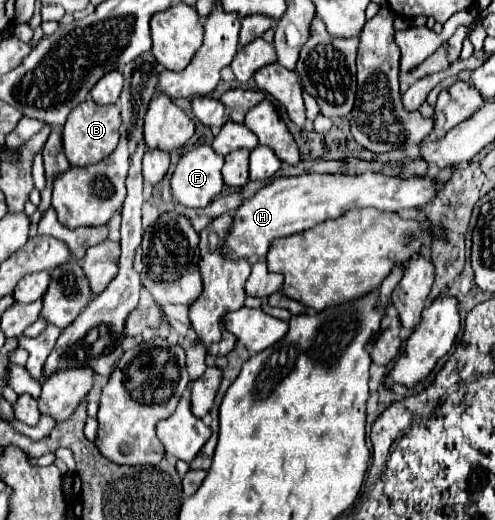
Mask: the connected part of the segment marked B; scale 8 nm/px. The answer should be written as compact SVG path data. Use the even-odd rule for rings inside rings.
M87 98L81 106L77 106L69 114L63 128L63 150L71 166L89 166L107 158L119 142L119 126L121 126L121 116L115 104L99 106L91 98Z

